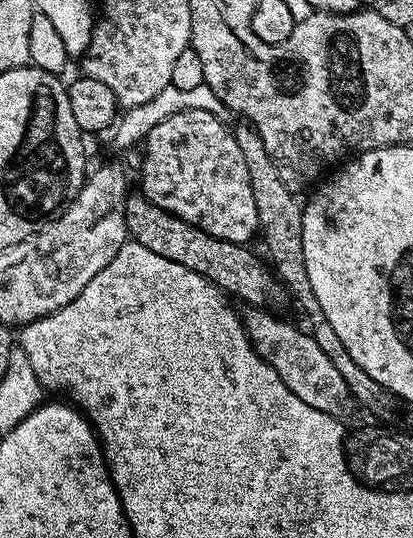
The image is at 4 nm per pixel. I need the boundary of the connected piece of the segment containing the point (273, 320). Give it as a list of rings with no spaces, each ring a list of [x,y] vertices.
[[[246,306],[241,313],[245,324],[245,333],[253,345],[253,349],[279,375],[283,383],[295,392],[295,395],[317,411],[343,419],[355,407],[350,395],[350,388],[343,380],[343,375],[336,370],[331,359],[327,358],[319,348],[319,343],[311,339],[305,332],[299,331],[296,324],[285,322],[271,315],[262,306]]]

